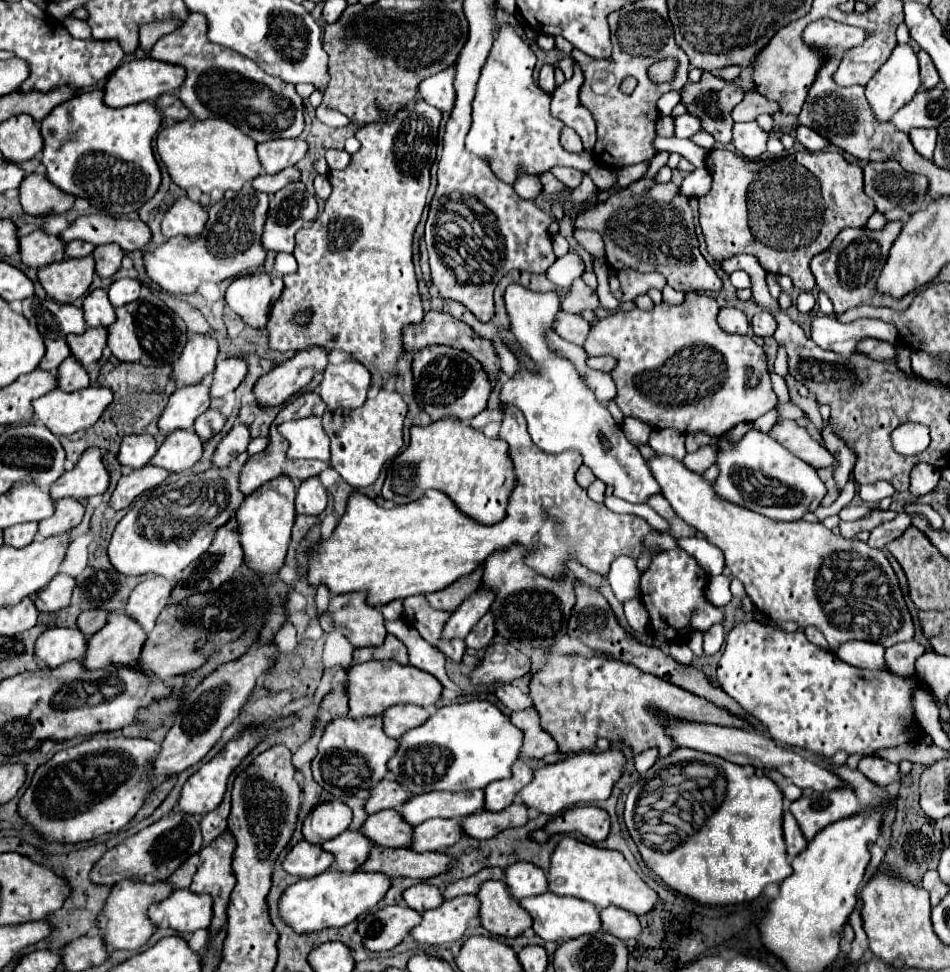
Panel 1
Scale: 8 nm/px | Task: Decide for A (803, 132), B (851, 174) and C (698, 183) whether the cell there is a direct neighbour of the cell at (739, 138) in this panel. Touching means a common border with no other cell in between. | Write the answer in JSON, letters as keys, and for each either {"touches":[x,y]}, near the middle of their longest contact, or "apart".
{"A":"apart","B":{"touches":[748,158]},"C":"apart"}

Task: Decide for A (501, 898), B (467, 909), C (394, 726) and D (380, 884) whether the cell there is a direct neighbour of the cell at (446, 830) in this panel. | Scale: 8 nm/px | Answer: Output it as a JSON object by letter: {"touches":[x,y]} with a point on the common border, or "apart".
{"A":"apart","B":"apart","C":"apart","D":"apart"}

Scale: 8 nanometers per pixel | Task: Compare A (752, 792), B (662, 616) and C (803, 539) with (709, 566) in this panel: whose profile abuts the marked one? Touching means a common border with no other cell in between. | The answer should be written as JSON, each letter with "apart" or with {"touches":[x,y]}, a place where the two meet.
{"A":"apart","B":{"touches":[695,558]},"C":{"touches":[717,547]}}

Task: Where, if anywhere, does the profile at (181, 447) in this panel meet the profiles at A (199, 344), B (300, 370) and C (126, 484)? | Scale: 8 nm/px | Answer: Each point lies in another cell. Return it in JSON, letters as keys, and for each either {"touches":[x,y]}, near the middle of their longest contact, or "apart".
{"A":"apart","B":"apart","C":{"touches":[159,467]}}

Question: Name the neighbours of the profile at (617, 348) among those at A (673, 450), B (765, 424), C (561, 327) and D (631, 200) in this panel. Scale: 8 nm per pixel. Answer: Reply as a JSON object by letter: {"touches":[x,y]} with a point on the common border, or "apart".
{"A":{"touches":[672,429]},"B":{"touches":[763,414]},"C":{"touches":[586,336]},"D":{"touches":[695,290]}}

